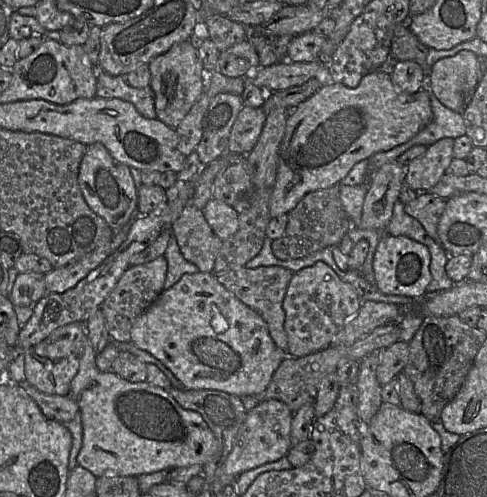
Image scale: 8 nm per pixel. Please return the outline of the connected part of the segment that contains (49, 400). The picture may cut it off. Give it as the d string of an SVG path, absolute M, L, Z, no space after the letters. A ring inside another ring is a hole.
M28 382L16 383L32 398L48 418L66 424L73 420L79 412L78 404L68 395L54 395L40 392Z

